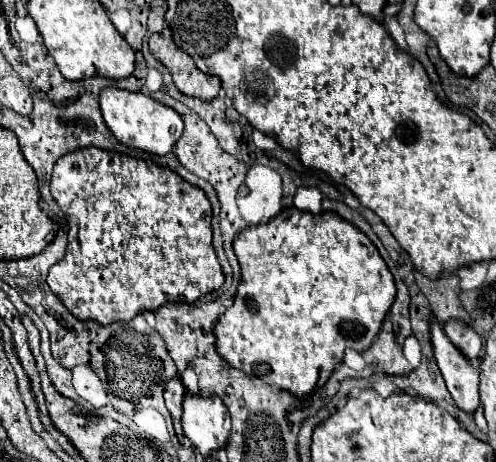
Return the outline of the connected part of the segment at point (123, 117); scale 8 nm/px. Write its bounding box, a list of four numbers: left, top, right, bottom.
[100,87,184,155]

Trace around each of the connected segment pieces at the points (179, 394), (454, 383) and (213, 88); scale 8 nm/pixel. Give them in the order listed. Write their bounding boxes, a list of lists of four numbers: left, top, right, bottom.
[[164,377,186,445],[430,317,480,413],[148,33,220,101]]

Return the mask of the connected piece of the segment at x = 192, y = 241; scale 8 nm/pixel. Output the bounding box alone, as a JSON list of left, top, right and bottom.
[48,147,224,325]

